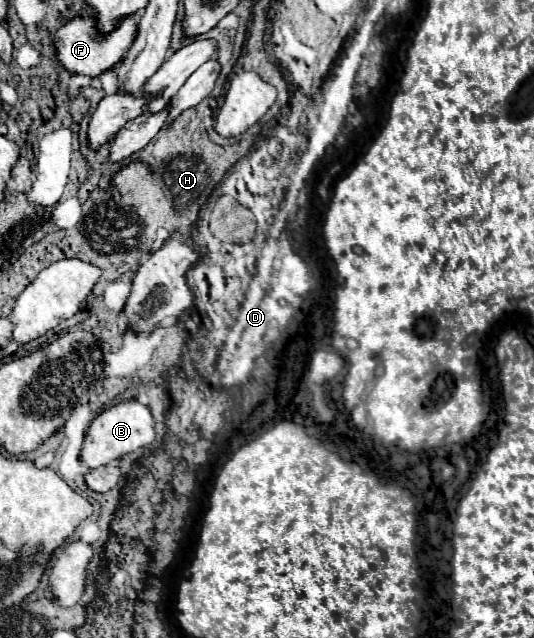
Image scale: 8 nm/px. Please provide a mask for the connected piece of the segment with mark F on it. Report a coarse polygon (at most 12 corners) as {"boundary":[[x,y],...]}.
{"boundary":[[75,18],[53,36],[71,74],[99,76],[133,44],[135,18],[99,36],[95,20]]}

